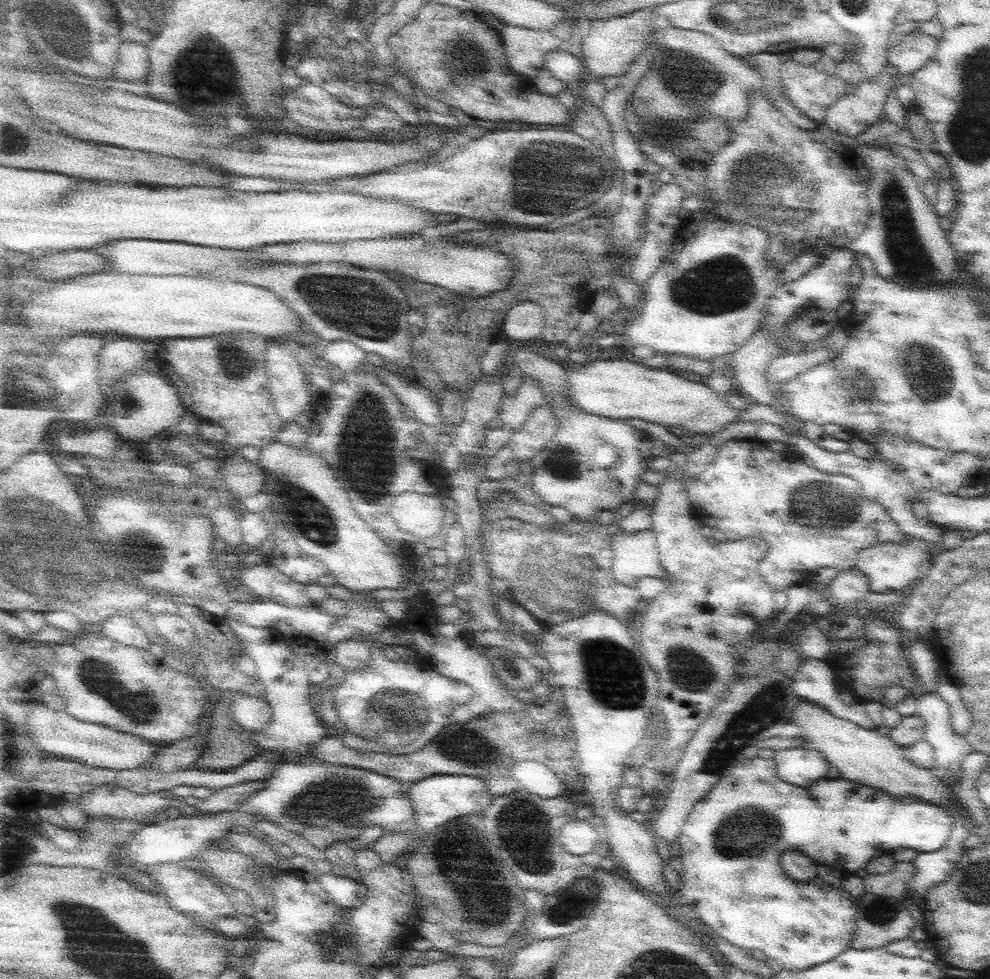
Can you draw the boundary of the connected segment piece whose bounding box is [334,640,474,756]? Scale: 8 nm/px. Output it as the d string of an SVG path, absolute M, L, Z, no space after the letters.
M365 642L372 652L367 666L345 672L341 684L334 689L334 708L342 726L362 736L372 752L400 756L422 750L439 736L454 709L466 704L474 690L464 682L422 669L415 663L390 660L378 642Z

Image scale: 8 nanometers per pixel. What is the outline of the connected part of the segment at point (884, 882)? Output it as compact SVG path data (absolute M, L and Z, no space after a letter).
M913 861L896 862L894 868L886 874L863 873L862 884L866 893L894 897L904 900L911 893L908 891L908 881L916 871Z

